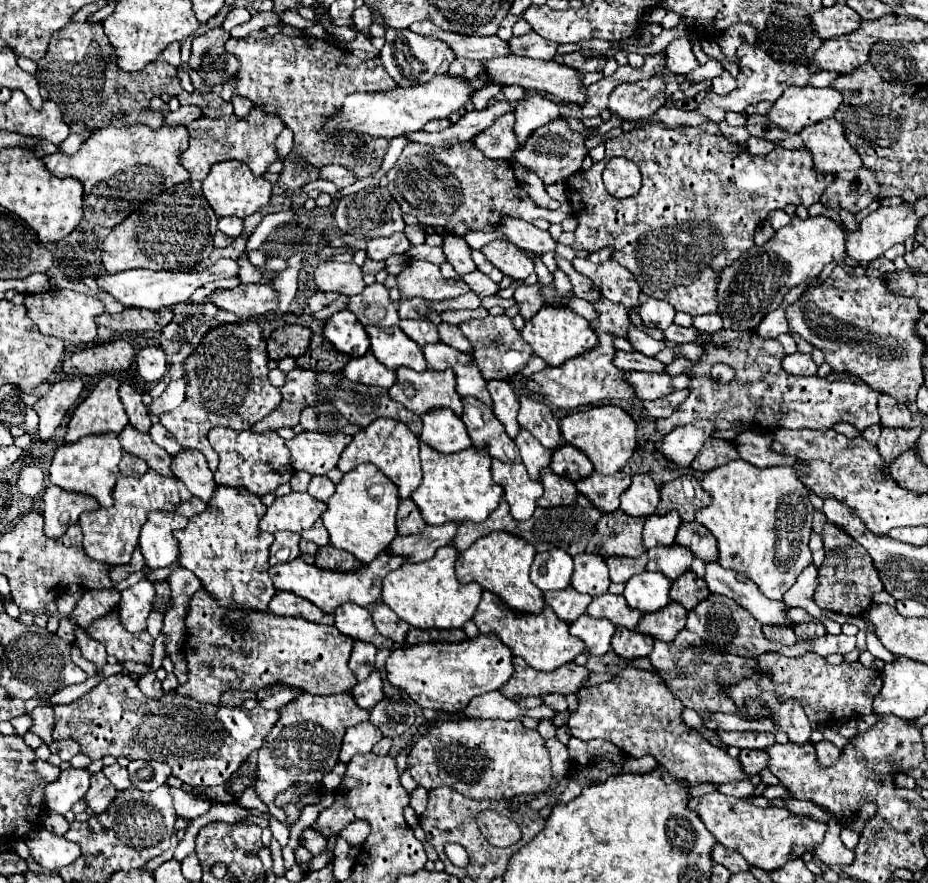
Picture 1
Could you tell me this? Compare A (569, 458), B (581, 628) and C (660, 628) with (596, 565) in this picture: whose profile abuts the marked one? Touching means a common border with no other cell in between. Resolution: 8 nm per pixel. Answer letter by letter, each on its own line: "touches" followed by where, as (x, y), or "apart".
A: apart
B: apart
C: apart

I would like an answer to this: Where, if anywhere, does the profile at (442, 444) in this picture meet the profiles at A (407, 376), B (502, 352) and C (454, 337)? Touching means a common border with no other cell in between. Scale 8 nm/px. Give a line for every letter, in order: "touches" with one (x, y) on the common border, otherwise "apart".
A: touches (442, 409)
B: apart
C: apart

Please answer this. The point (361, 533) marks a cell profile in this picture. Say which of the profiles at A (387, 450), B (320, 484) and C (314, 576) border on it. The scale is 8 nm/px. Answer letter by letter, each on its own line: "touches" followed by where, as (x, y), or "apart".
A: touches (382, 474)
B: touches (332, 495)
C: touches (375, 558)

